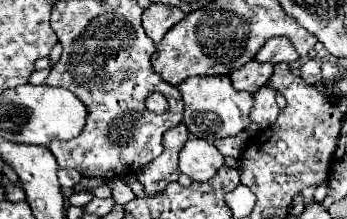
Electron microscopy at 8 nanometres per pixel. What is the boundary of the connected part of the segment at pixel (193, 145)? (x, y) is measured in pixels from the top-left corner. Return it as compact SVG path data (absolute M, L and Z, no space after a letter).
M189 139L179 153L179 169L193 181L205 183L211 181L219 167L223 165L223 155L215 149L213 143L205 139Z

